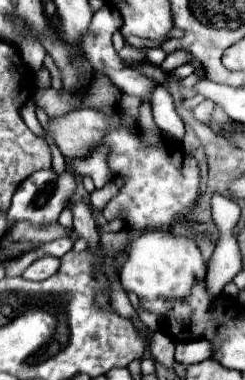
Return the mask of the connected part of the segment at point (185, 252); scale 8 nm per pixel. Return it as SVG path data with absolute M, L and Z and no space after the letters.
M148 231L138 235L126 251L126 261L120 267L120 281L126 291L142 297L186 297L190 287L206 275L202 253L194 239L172 235L170 231Z

